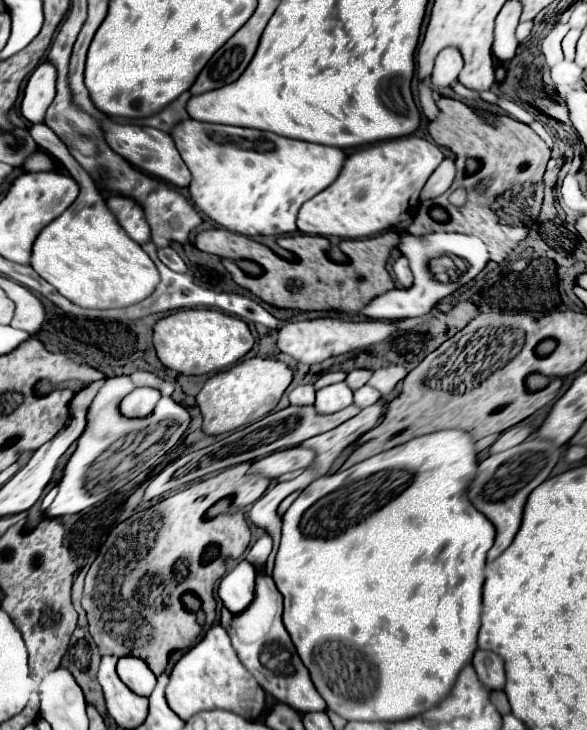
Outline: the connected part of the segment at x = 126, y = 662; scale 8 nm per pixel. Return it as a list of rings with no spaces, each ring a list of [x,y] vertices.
[[[120,658],[118,676],[138,696],[150,696],[152,688],[156,686],[156,676],[140,658]]]

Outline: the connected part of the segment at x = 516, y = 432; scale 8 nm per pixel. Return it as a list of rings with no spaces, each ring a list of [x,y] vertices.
[[[516,424],[512,428],[508,428],[506,432],[500,434],[500,438],[490,446],[490,454],[496,454],[496,452],[502,452],[502,450],[508,450],[520,442],[524,442],[530,434],[534,432],[534,428],[530,424]]]

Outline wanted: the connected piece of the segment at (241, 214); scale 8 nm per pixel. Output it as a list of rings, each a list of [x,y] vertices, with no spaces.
[[[192,118],[176,124],[170,134],[192,172],[190,196],[194,204],[226,230],[244,236],[298,232],[296,214],[300,206],[336,180],[336,172],[340,172],[340,164],[344,164],[346,156],[334,146],[310,144],[252,128],[208,124]]]

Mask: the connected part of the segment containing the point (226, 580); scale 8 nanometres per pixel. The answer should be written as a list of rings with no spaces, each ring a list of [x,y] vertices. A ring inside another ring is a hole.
[[[242,560],[232,572],[228,572],[220,580],[218,596],[232,614],[244,612],[254,600],[254,578],[256,578],[256,568],[250,562]]]

